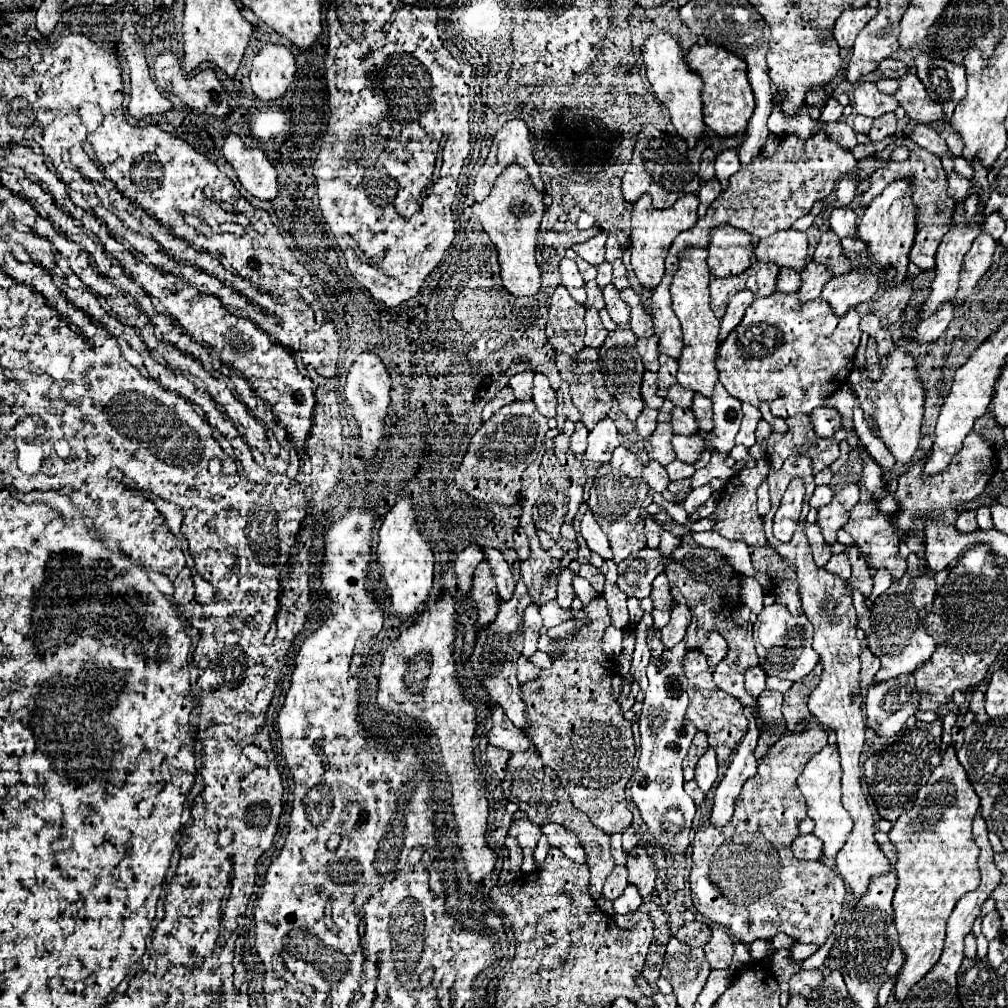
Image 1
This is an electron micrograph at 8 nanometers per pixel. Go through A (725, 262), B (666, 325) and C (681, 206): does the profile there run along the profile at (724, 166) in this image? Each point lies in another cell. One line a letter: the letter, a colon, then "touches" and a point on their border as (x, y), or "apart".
A: apart
B: touches (729, 178)
C: apart

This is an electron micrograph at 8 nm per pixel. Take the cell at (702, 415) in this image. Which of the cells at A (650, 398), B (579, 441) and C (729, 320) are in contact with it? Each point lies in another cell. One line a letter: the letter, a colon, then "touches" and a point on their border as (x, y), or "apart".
A: apart
B: apart
C: apart

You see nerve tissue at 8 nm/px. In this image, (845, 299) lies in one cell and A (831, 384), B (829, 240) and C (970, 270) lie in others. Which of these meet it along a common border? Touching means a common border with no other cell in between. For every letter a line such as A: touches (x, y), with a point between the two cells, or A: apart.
A: touches (833, 309)
B: touches (842, 274)
C: apart

